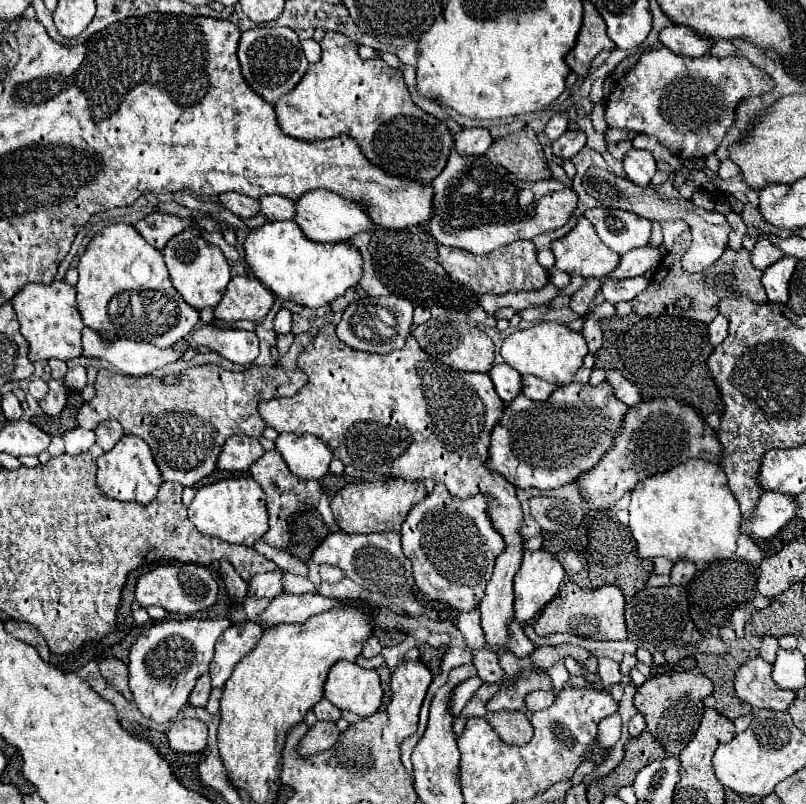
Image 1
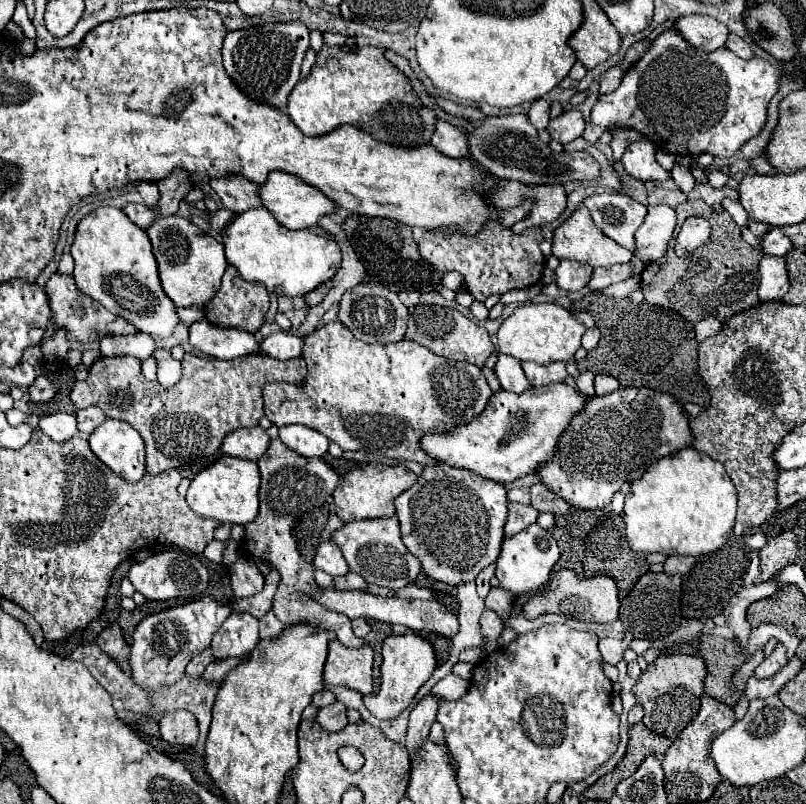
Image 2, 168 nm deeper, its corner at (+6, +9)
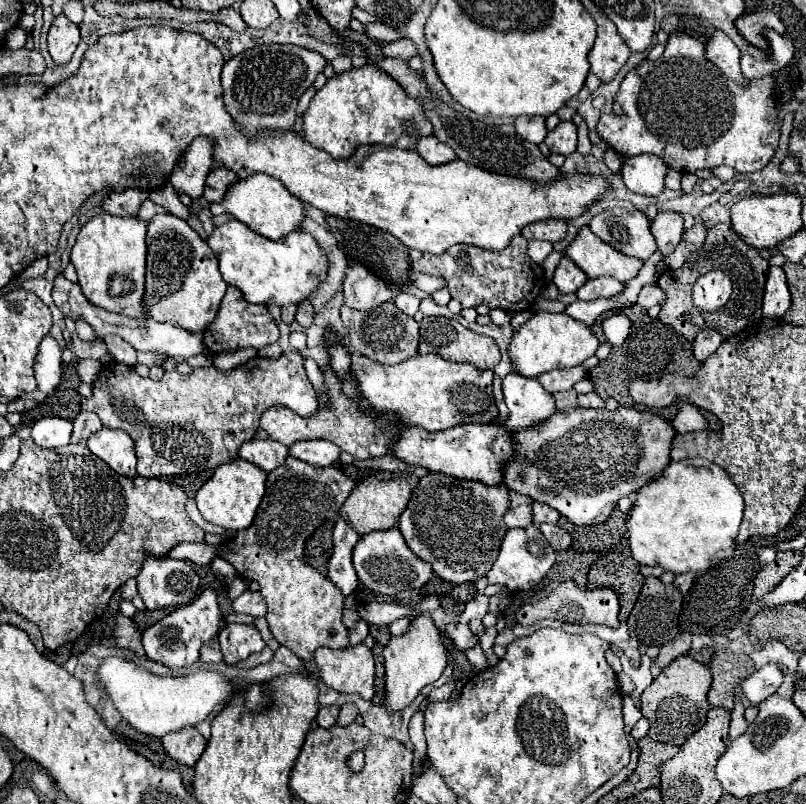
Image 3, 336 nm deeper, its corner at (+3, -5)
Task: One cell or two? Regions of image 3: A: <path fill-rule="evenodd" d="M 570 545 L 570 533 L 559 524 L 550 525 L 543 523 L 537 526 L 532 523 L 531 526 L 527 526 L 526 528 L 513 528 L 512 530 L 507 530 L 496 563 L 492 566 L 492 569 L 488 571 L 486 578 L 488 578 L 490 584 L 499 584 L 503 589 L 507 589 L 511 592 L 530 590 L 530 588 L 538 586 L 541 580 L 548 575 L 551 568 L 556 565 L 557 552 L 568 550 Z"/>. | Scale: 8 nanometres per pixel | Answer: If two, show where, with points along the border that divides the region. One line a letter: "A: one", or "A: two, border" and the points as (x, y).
A: two, border (538, 526), (539, 531), (556, 553)

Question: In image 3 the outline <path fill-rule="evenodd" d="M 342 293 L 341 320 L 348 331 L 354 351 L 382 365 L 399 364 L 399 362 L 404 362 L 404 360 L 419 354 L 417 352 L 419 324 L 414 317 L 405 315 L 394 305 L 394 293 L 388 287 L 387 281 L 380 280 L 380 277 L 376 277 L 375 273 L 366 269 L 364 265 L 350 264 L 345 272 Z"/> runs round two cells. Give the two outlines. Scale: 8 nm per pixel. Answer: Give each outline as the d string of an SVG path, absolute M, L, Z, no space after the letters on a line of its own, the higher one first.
M359 263L350 264L347 268L342 293L343 305L361 311L373 310L387 300L394 299L387 281L380 280Z
M393 299L387 300L373 310L353 310L348 306L341 307L341 320L348 331L354 351L373 362L382 365L399 364L419 354L419 324L414 317L407 316L394 305Z

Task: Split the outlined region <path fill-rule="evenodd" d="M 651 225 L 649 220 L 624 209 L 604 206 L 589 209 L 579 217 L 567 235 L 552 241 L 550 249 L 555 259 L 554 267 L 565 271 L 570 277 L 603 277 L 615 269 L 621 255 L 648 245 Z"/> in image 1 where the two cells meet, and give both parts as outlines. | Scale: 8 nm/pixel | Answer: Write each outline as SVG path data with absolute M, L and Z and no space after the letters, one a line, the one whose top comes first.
M602 206L585 211L583 216L591 222L602 243L616 255L648 245L652 222L630 211Z
M584 216L579 217L567 235L552 241L550 249L555 259L554 267L570 277L603 277L620 261L620 255L602 243Z

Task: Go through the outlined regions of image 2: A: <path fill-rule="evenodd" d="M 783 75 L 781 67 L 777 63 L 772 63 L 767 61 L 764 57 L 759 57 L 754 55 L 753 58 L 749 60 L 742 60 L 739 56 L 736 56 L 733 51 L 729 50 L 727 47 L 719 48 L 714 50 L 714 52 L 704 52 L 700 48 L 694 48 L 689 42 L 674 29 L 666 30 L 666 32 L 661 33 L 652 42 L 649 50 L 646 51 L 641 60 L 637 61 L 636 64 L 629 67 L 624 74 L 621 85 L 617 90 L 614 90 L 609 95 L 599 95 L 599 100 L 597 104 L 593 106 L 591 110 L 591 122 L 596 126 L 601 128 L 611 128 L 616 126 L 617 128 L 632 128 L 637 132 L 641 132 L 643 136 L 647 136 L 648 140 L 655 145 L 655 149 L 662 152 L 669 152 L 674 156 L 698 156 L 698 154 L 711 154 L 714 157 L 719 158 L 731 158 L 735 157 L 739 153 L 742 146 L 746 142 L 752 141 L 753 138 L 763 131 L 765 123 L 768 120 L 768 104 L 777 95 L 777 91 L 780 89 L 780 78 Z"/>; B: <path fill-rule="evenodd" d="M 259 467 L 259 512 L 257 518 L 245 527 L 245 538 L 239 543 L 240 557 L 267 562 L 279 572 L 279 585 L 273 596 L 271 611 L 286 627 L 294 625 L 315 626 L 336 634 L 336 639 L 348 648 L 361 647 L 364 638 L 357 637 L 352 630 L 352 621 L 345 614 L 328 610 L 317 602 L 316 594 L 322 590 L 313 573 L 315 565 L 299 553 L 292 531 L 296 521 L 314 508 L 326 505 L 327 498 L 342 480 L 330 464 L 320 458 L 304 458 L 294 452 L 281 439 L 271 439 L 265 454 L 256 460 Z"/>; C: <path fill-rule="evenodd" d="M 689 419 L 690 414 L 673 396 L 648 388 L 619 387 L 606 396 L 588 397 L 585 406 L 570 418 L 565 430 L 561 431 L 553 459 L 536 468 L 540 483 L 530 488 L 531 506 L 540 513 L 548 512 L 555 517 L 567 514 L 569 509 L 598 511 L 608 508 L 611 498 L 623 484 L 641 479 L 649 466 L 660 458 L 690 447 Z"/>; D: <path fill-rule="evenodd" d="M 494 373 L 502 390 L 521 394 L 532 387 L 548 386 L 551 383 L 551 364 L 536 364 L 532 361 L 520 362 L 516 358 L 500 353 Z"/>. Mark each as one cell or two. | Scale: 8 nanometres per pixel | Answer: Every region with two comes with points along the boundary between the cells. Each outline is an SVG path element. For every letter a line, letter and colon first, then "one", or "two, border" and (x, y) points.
A: one
B: one
C: two, border (539, 483), (543, 483), (572, 508)
D: two, border (522, 362), (522, 370), (531, 387)

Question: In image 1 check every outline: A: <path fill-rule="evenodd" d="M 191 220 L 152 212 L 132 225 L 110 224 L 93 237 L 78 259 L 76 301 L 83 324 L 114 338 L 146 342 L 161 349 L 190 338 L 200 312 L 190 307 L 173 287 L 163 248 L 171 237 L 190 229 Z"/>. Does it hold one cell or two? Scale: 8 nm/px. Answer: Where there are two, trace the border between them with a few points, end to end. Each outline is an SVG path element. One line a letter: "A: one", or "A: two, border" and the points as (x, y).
A: two, border (134, 226), (150, 244), (161, 252)

